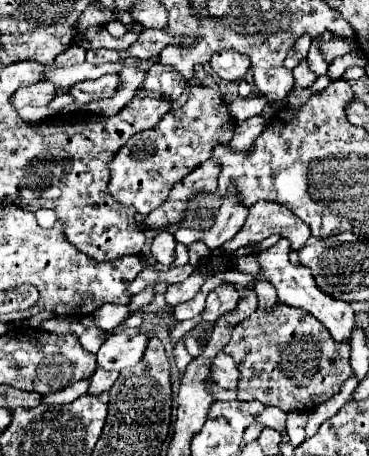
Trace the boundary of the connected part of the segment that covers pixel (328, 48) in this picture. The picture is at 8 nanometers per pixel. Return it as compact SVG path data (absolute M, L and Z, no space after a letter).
M334 36L330 42L322 42L322 46L320 46L320 52L326 58L326 62L334 62L338 56L348 54L350 50L352 50L352 42L338 38L338 36Z

